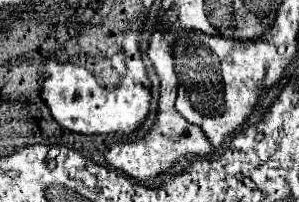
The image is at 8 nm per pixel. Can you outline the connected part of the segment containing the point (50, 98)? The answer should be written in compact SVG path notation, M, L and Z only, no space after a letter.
M128 32L124 34L128 74L122 78L120 86L110 92L106 88L98 86L96 78L82 66L56 64L54 60L44 64L44 72L48 72L48 78L46 78L46 88L42 88L42 98L46 100L54 120L62 128L66 128L70 132L78 132L78 134L88 134L88 136L92 136L92 134L130 136L132 132L142 128L142 124L146 122L146 118L150 114L152 82L146 74L138 42L140 42L140 36L128 34Z

